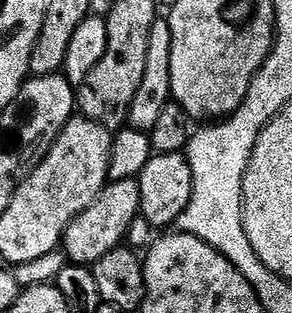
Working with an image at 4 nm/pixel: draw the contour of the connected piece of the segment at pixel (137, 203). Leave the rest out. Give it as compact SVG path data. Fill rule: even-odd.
M137 180L114 181L107 184L94 204L70 224L64 238L64 252L73 264L92 267L104 255L119 248L135 228L142 211L142 192ZM127 232L127 235L126 235Z

